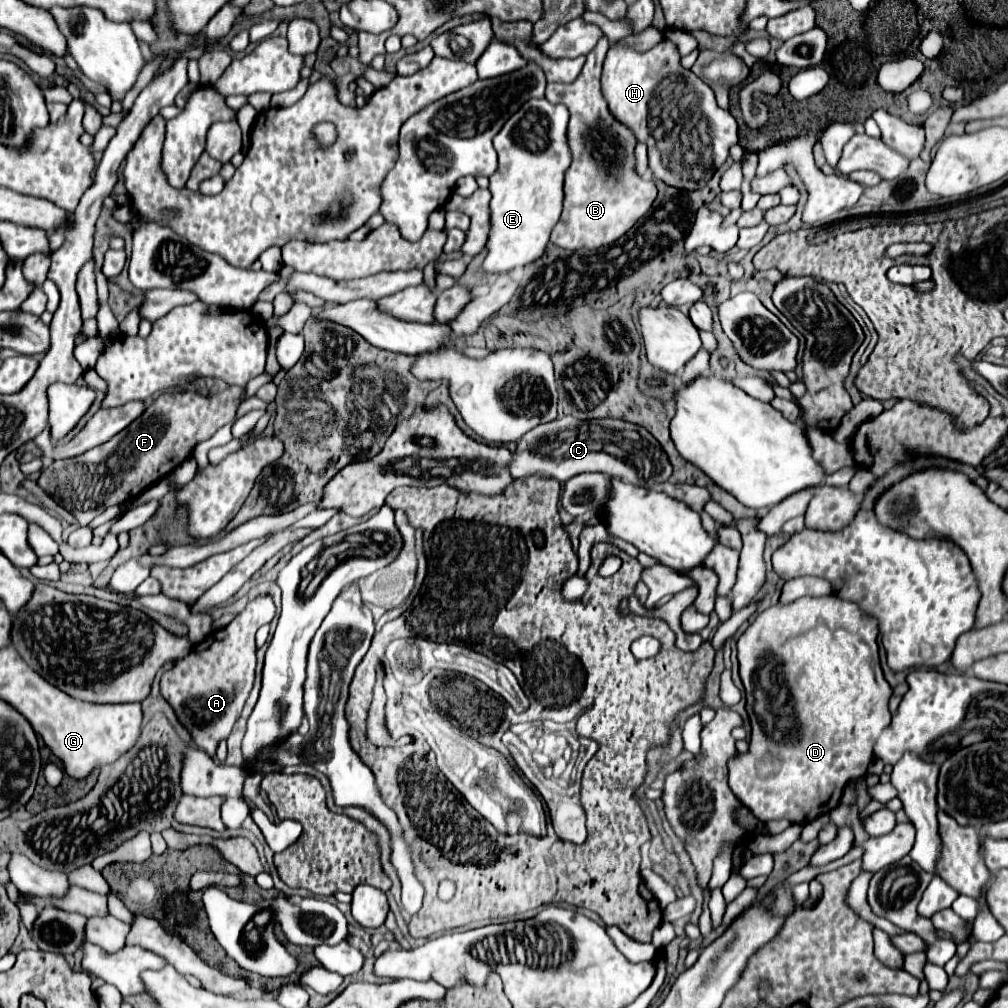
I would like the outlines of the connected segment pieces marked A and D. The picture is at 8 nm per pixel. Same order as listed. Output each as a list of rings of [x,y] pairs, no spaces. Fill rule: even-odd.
[[[260,595],[250,601],[244,609],[244,613],[240,613],[238,617],[234,617],[234,621],[224,627],[224,629],[218,629],[218,631],[212,631],[202,643],[194,645],[192,651],[180,659],[170,671],[166,671],[162,675],[162,681],[160,681],[160,689],[162,689],[162,695],[170,701],[170,705],[174,707],[180,723],[192,733],[192,739],[194,743],[204,749],[210,757],[214,757],[216,753],[216,745],[226,739],[236,723],[236,719],[240,717],[242,713],[242,707],[250,695],[250,689],[254,685],[254,669],[256,669],[256,641],[254,641],[254,635],[258,631],[258,627],[270,623],[274,619],[274,601],[269,595]]]
[[[826,595],[774,605],[762,611],[738,639],[740,677],[746,687],[746,711],[752,733],[748,751],[736,753],[728,769],[732,793],[756,819],[788,819],[792,825],[808,823],[836,809],[846,783],[868,771],[874,741],[890,725],[888,699],[892,695],[892,687],[880,669],[876,637],[876,619],[858,611],[856,603]]]

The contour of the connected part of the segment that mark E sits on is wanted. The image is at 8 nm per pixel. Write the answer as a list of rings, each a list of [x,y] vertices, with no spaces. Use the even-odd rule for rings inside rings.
[[[530,99],[494,137],[498,169],[490,175],[492,233],[488,237],[488,255],[482,271],[492,275],[506,273],[536,261],[544,253],[550,231],[562,213],[564,171],[572,161],[566,133],[568,109],[564,105],[552,105],[546,99]]]

